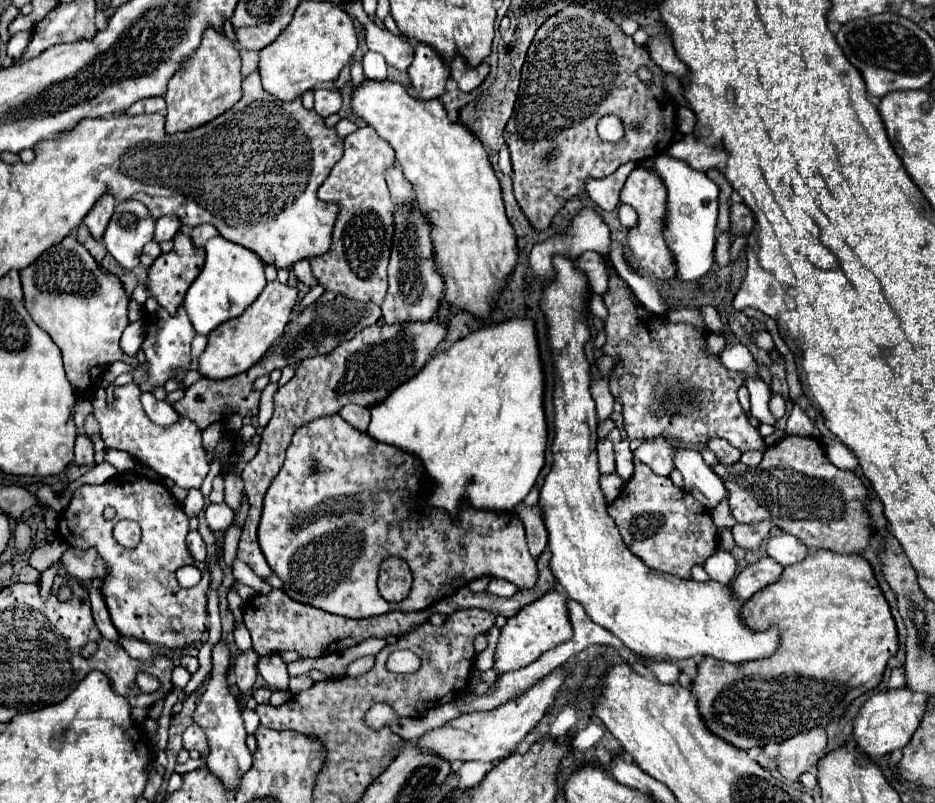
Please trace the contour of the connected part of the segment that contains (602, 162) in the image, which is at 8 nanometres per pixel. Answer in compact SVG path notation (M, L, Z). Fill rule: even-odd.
M569 5L545 21L545 25L541 25L523 65L515 111L505 127L505 143L509 147L513 163L513 193L535 231L545 231L551 219L563 209L563 205L571 197L583 193L587 177L607 177L615 173L623 163L651 159L671 145L677 129L675 107L667 107L669 103L661 81L663 71L653 63L647 47L635 45L633 39L603 13L587 11L581 5ZM641 67L647 67L653 73L653 79L649 83L637 77L637 71ZM603 115L615 115L621 119L625 127L625 137L621 141L607 143L597 137L595 127ZM633 123L641 123L641 127L633 129ZM547 151L553 151L551 161L543 161L543 155Z

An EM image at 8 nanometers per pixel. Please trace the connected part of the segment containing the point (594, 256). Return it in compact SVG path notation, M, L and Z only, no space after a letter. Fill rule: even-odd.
M587 251L575 261L575 265L579 271L585 273L589 289L597 295L603 295L607 289L607 269L605 269L603 257L595 251Z

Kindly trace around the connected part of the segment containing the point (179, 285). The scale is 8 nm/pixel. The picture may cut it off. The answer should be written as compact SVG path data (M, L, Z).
M177 233L173 239L175 247L169 253L161 253L155 263L147 269L147 291L151 293L151 297L157 299L157 303L161 307L165 307L169 313L177 313L179 305L183 303L183 297L187 293L187 289L191 287L191 283L195 281L195 277L199 275L203 261L205 261L205 251L197 249L187 235Z

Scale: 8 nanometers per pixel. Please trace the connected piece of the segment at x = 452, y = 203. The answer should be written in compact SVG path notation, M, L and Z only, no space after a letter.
M365 81L363 85L355 87L351 105L353 111L393 147L395 159L401 165L405 179L413 185L415 199L421 211L425 213L425 217L429 217L429 223L433 227L435 265L445 279L443 299L455 309L467 309L477 317L487 317L491 313L495 297L499 295L505 279L511 275L517 263L517 243L513 227L505 217L499 179L481 141L461 123L449 121L447 111L443 109L439 99L413 99L401 83Z

